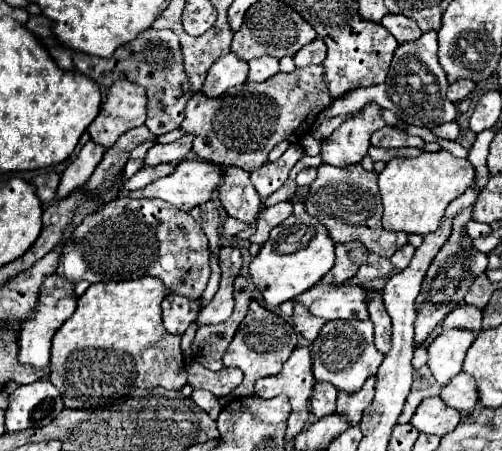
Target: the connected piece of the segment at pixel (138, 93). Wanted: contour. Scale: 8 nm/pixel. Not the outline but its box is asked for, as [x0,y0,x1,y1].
[88,80,146,148]

